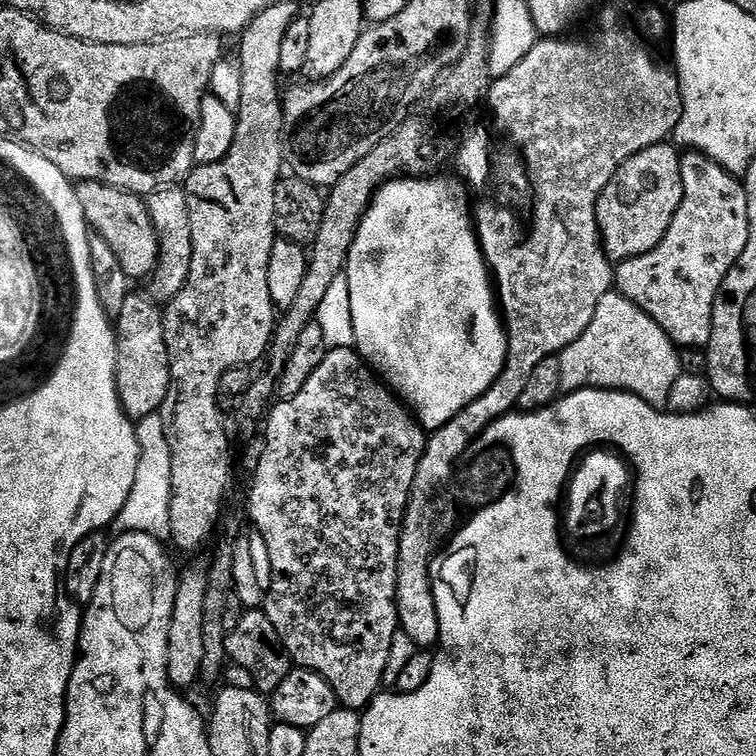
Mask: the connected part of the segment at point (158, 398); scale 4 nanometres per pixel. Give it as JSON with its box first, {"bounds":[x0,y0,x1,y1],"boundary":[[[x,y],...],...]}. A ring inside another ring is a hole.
{"bounds":[115,294,170,422],"boundary":[[[129,294],[122,314],[115,317],[116,330],[116,393],[120,408],[133,422],[159,413],[170,390],[170,358],[166,350],[164,313],[151,295]]]}

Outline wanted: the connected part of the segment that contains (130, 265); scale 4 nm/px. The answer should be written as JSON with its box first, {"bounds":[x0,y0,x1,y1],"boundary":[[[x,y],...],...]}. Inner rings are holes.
{"bounds":[76,180,160,281],"boundary":[[[81,180],[76,184],[78,202],[82,202],[82,214],[86,214],[89,229],[101,236],[114,250],[118,266],[126,270],[129,281],[147,281],[156,271],[160,257],[160,243],[154,230],[154,222],[148,213],[148,205],[143,195],[127,192],[114,186],[106,186],[97,180]]]}

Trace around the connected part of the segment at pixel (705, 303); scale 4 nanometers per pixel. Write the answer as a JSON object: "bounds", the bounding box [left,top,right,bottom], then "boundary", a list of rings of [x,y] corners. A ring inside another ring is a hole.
{"bounds":[614,150,748,350],"boundary":[[[688,150],[681,155],[680,165],[684,189],[678,214],[654,250],[615,265],[614,288],[650,314],[673,344],[704,350],[710,342],[716,296],[726,274],[746,250],[748,199],[743,183],[709,156]]]}

